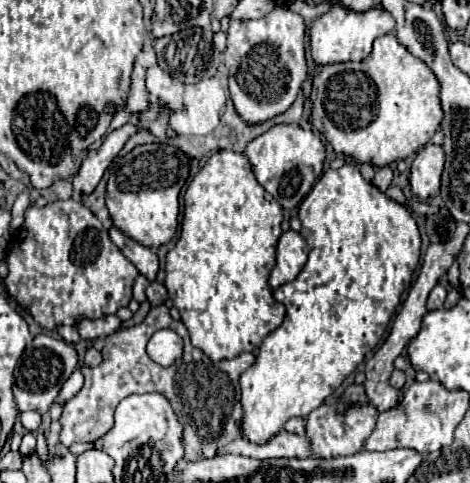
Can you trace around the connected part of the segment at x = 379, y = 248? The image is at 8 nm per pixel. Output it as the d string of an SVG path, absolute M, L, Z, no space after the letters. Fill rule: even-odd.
M349 162L345 164L343 168L339 170L327 170L319 182L311 188L311 192L305 196L305 200L301 202L299 206L299 220L301 220L301 236L305 238L307 246L309 246L309 260L307 264L303 266L303 270L299 272L299 276L293 280L293 282L287 282L283 284L281 288L273 290L273 298L277 302L281 302L285 308L287 308L287 314L285 314L285 320L283 324L273 330L265 340L263 344L259 346L259 352L257 352L257 360L253 366L249 366L243 374L241 374L241 404L243 404L243 418L241 418L241 432L245 436L245 440L253 442L253 444L267 444L273 436L277 436L277 432L283 430L285 422L289 418L295 418L295 416L309 416L311 410L317 410L341 384L343 380L363 362L365 354L371 352L379 342L381 338L385 336L387 328L389 328L389 322L391 318L395 316L399 304L401 304L401 296L409 290L411 286L411 280L413 280L413 272L419 264L419 248L421 248L421 236L419 236L419 228L411 216L411 212L403 206L403 204L397 204L393 200L389 200L383 192L379 192L373 184L365 182L361 172L359 172L359 164L357 162Z

